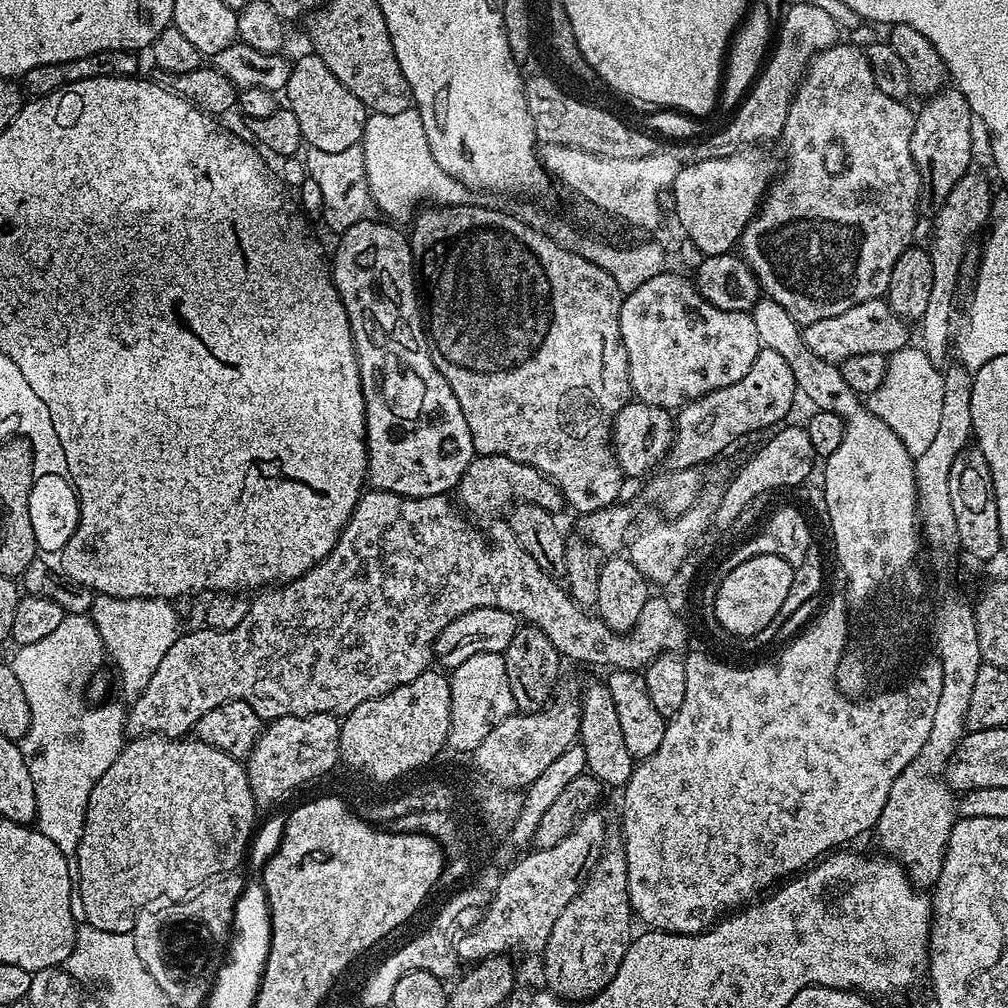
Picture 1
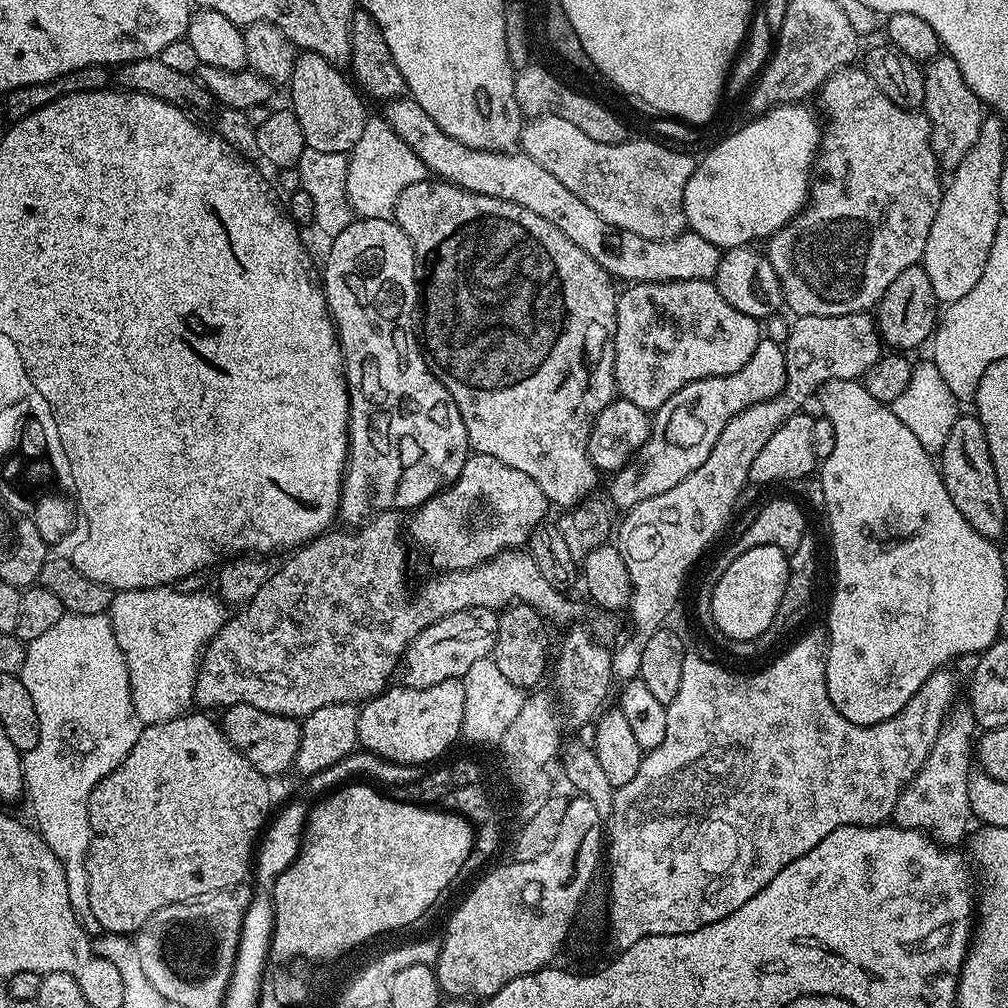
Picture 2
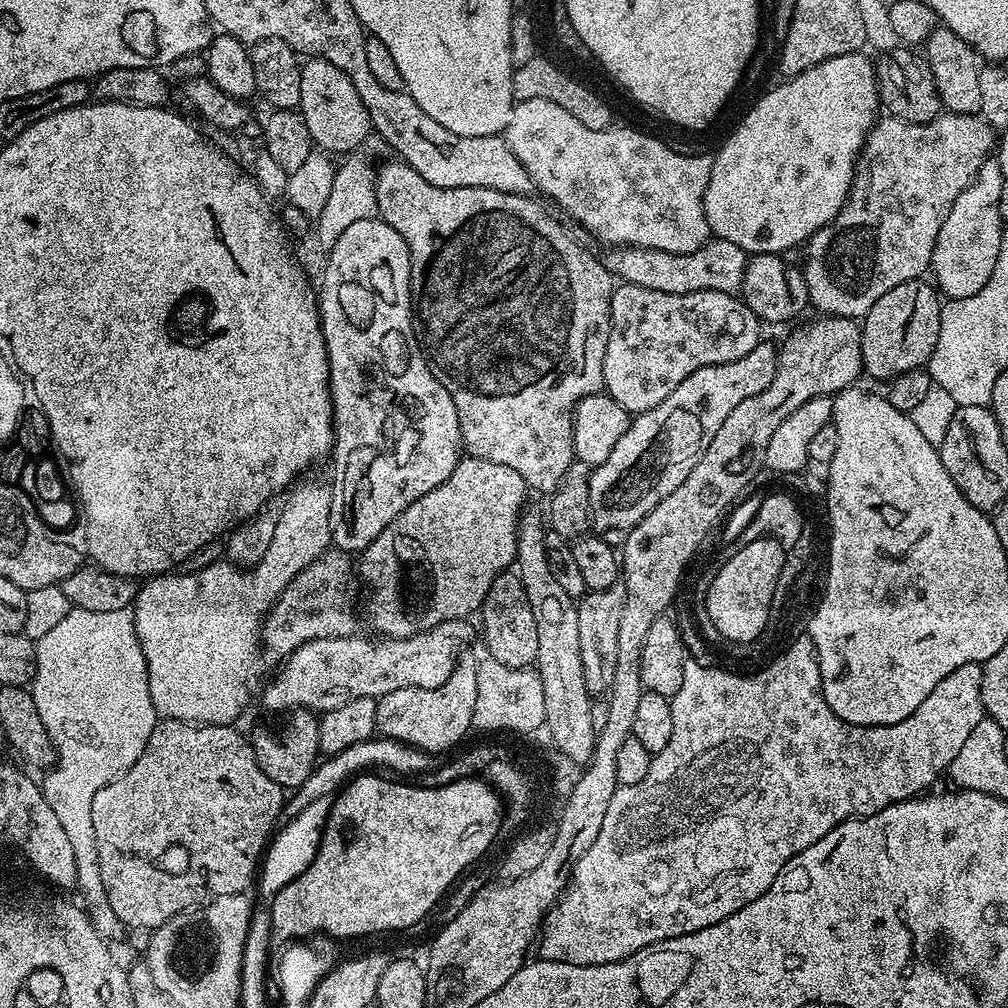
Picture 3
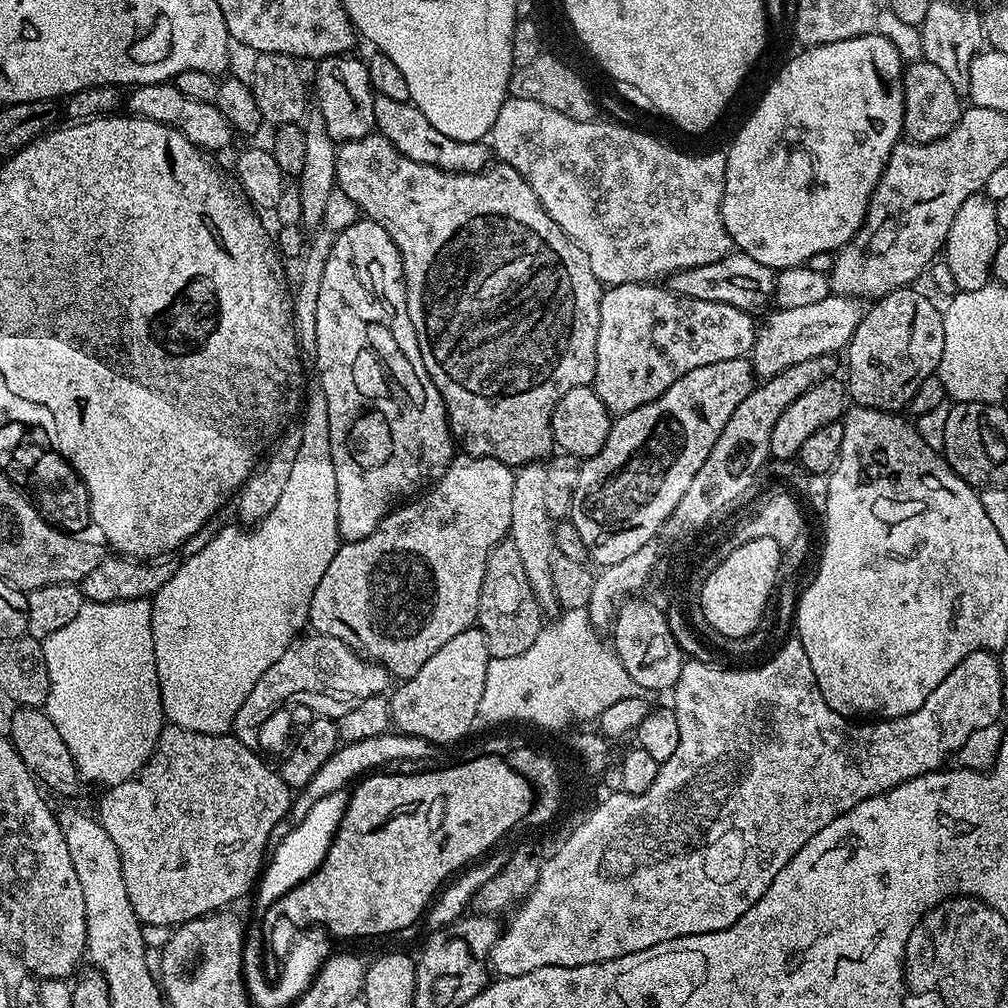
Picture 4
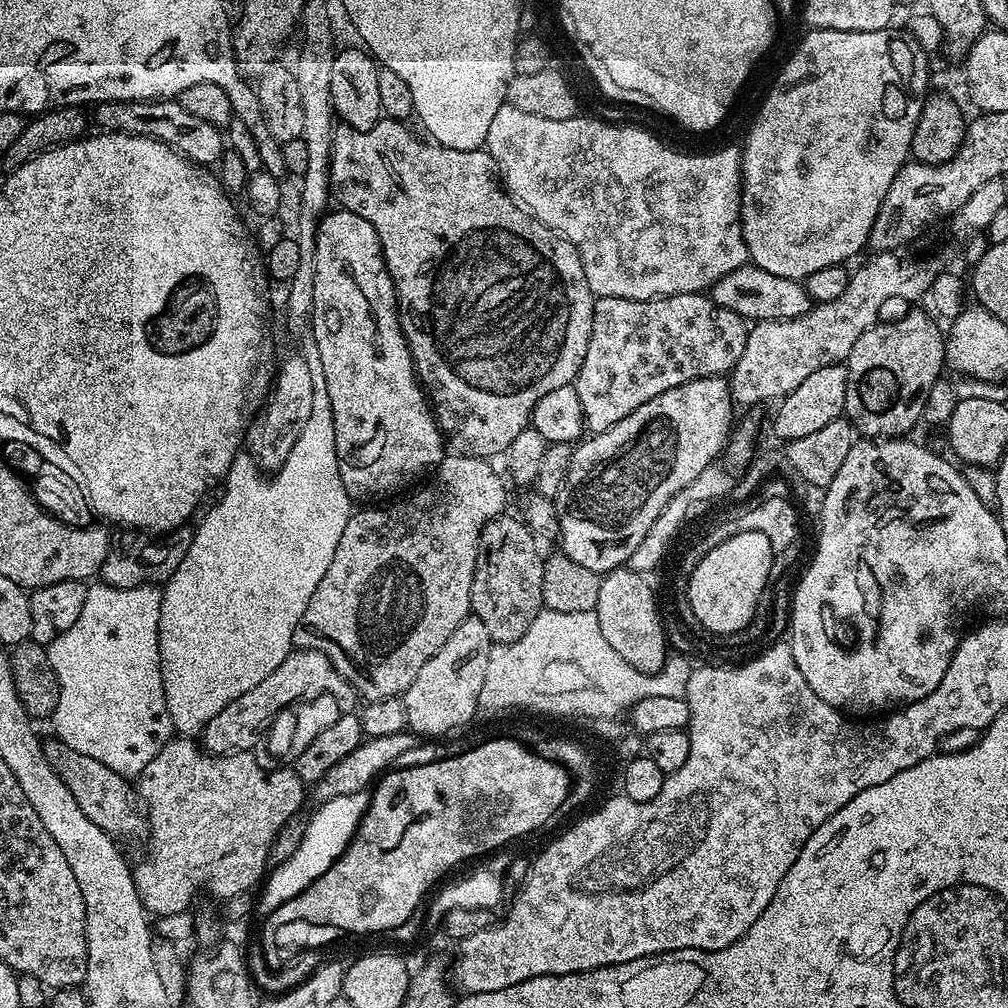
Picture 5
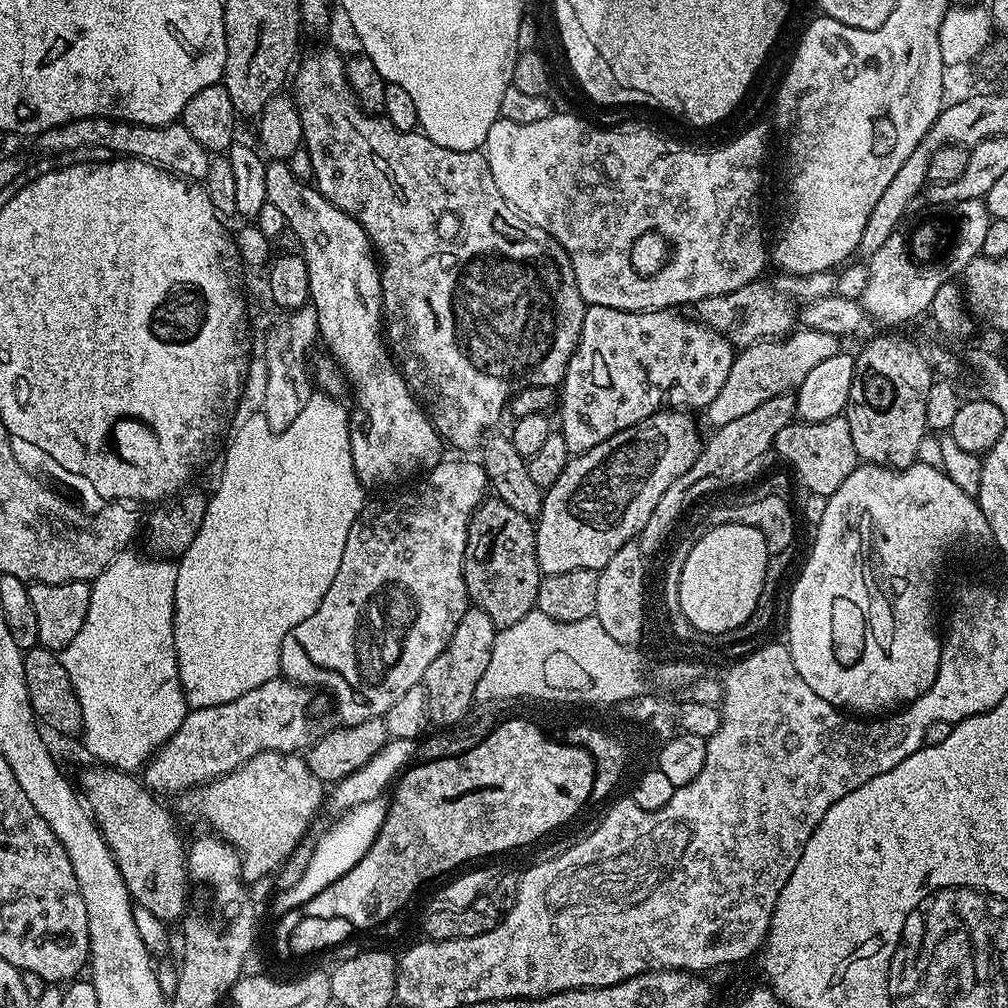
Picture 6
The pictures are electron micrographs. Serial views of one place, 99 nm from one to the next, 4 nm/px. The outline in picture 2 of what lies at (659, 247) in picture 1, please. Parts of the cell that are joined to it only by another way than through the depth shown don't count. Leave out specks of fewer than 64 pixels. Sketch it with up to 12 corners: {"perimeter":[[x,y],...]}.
{"perimeter":[[381,115],[348,156],[348,202],[361,219],[395,219],[425,163]]}

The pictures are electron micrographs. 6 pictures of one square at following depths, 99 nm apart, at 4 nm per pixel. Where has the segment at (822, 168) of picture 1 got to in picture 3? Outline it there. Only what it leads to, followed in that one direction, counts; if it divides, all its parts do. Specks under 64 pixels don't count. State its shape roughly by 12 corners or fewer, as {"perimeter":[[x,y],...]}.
{"perimeter":[[881,115],[806,241],[809,305],[863,318],[921,279],[997,144],[979,115]]}

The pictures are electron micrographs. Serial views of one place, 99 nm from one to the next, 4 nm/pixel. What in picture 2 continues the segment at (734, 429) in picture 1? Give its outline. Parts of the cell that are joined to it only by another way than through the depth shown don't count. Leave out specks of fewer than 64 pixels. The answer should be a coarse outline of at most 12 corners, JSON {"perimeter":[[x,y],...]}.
{"perimeter":[[760,339],[734,374],[666,398],[608,492],[620,510],[678,486],[726,422],[785,386]]}

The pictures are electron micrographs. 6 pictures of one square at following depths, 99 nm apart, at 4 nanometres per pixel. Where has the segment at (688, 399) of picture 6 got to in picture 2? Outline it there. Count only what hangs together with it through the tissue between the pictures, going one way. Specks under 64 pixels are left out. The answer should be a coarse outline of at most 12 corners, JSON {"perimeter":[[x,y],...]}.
{"perimeter":[[712,280],[616,298],[616,390],[655,413],[742,370],[761,321]]}

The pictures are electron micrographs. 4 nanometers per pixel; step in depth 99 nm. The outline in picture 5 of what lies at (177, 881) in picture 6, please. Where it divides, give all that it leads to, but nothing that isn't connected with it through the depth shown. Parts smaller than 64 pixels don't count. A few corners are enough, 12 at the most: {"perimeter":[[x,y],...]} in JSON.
{"perimeter":[[58,738],[44,757],[78,810],[113,838],[146,832],[133,785]]}

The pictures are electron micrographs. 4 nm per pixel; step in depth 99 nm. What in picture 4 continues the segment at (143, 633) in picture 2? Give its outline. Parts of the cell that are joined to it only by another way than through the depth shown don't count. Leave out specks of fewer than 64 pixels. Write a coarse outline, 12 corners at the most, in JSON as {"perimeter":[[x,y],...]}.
{"perimeter":[[313,390],[278,506],[151,597],[164,719],[231,733],[342,543]]}

